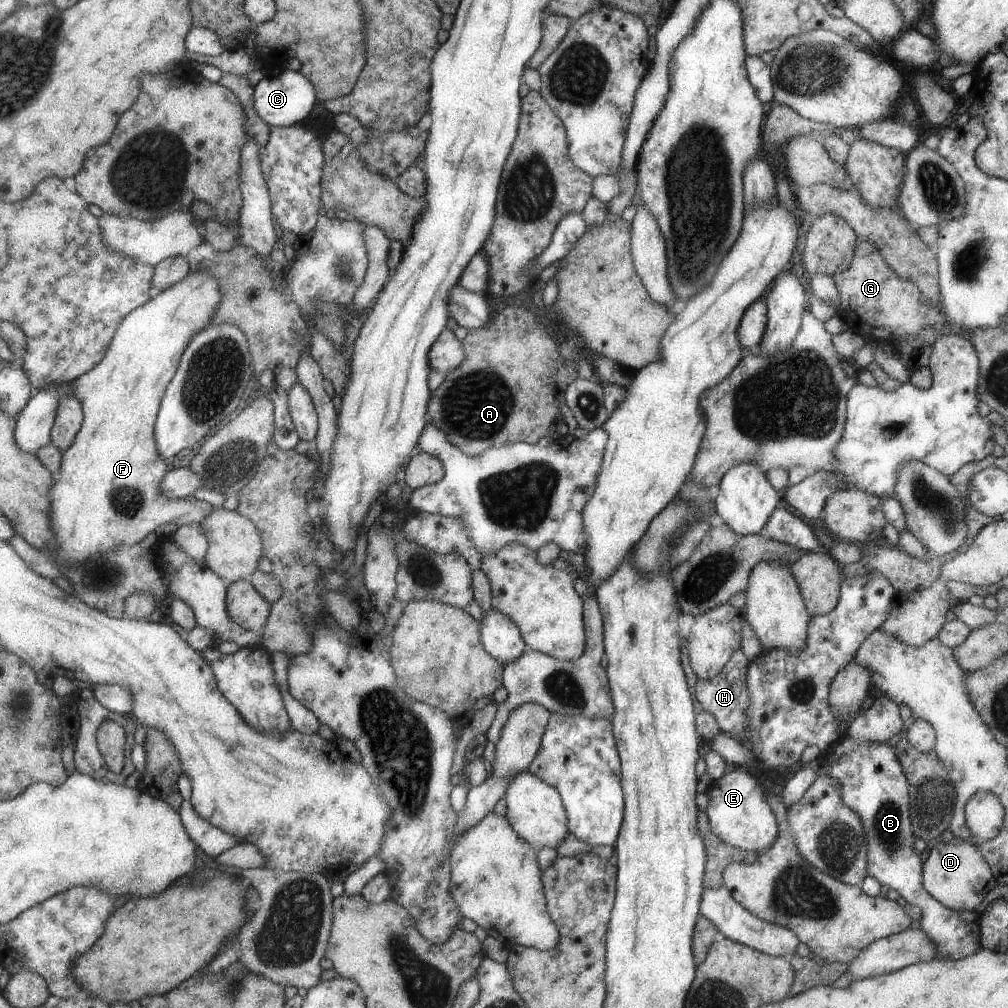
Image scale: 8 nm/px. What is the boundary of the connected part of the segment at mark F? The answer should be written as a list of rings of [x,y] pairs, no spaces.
[[[191,268],[181,280],[159,291],[127,314],[111,341],[106,358],[73,381],[74,395],[82,402],[85,422],[74,443],[64,452],[62,472],[56,477],[50,492],[52,529],[58,538],[58,550],[46,553],[29,544],[19,534],[10,540],[23,560],[41,576],[65,584],[62,572],[67,567],[86,563],[87,559],[99,553],[130,547],[138,543],[145,534],[155,530],[159,524],[174,521],[179,527],[179,524],[198,523],[214,509],[207,501],[185,497],[171,499],[162,495],[159,486],[163,480],[163,459],[158,455],[154,440],[153,420],[155,414],[158,414],[162,396],[178,368],[178,360],[193,336],[208,326],[221,300],[216,278],[205,269],[193,270],[195,268]]]

